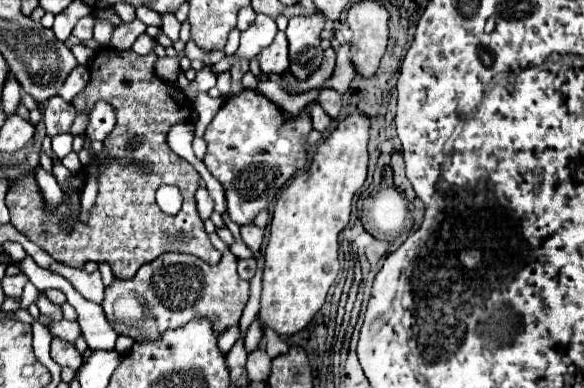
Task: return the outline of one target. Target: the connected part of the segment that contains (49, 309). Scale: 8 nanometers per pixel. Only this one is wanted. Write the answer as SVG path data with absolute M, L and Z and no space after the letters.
M41 295L37 301L37 307L39 307L39 311L43 313L43 315L47 315L47 317L51 317L51 321L61 321L63 319L63 313L61 313L61 307L57 307L55 303L51 303L45 295Z

